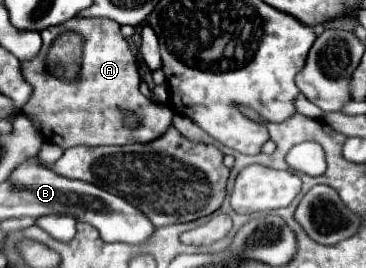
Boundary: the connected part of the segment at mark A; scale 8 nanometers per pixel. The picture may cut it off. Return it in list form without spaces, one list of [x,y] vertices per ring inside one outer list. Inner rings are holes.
[[[107,17],[91,19],[69,19],[63,25],[41,31],[43,47],[41,53],[27,63],[21,63],[25,79],[33,87],[31,99],[23,105],[23,113],[41,125],[41,133],[47,141],[57,145],[127,145],[127,143],[149,143],[161,137],[173,119],[173,109],[163,103],[149,101],[139,91],[139,69],[137,59],[129,49],[127,39],[119,31],[119,23]],[[61,33],[77,33],[83,37],[83,69],[77,79],[59,79],[47,71],[49,47]],[[125,113],[137,113],[141,125],[127,129],[123,125]]]

